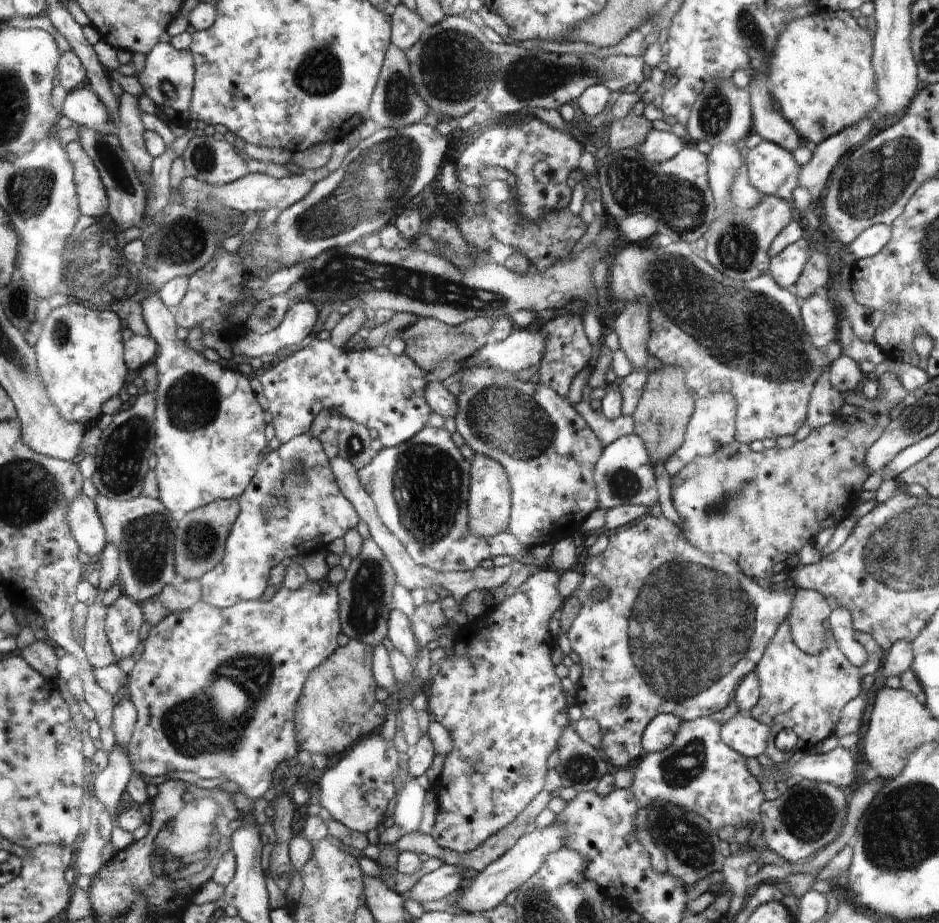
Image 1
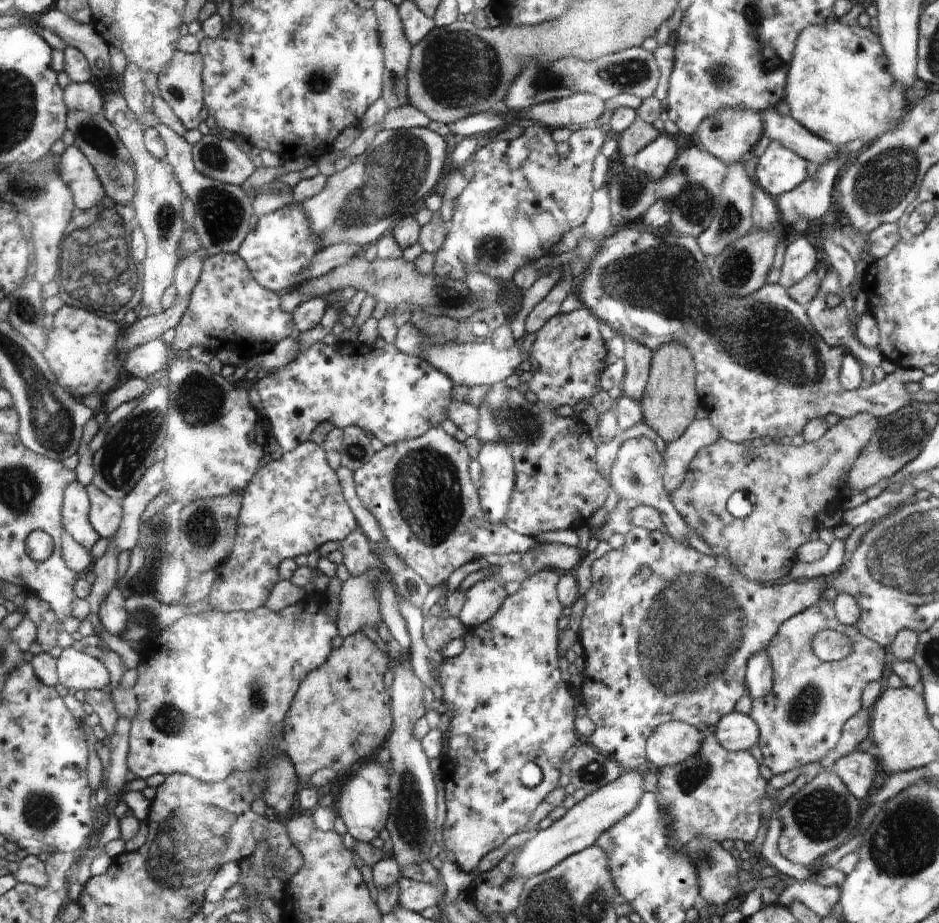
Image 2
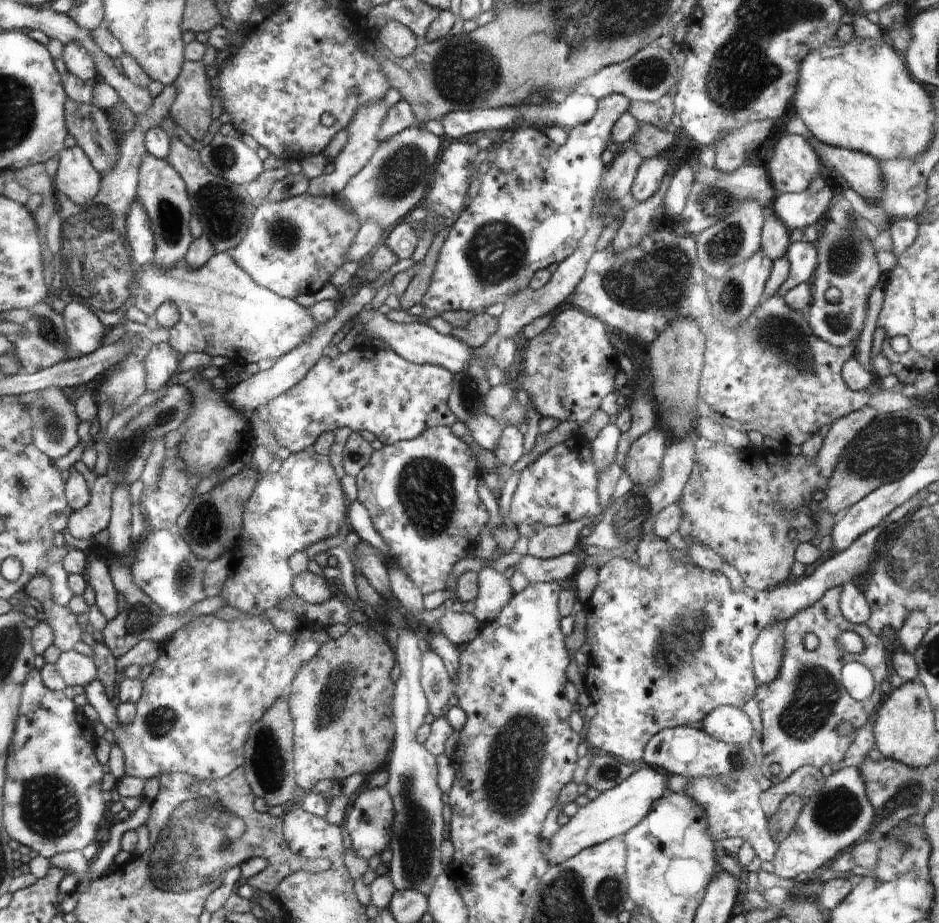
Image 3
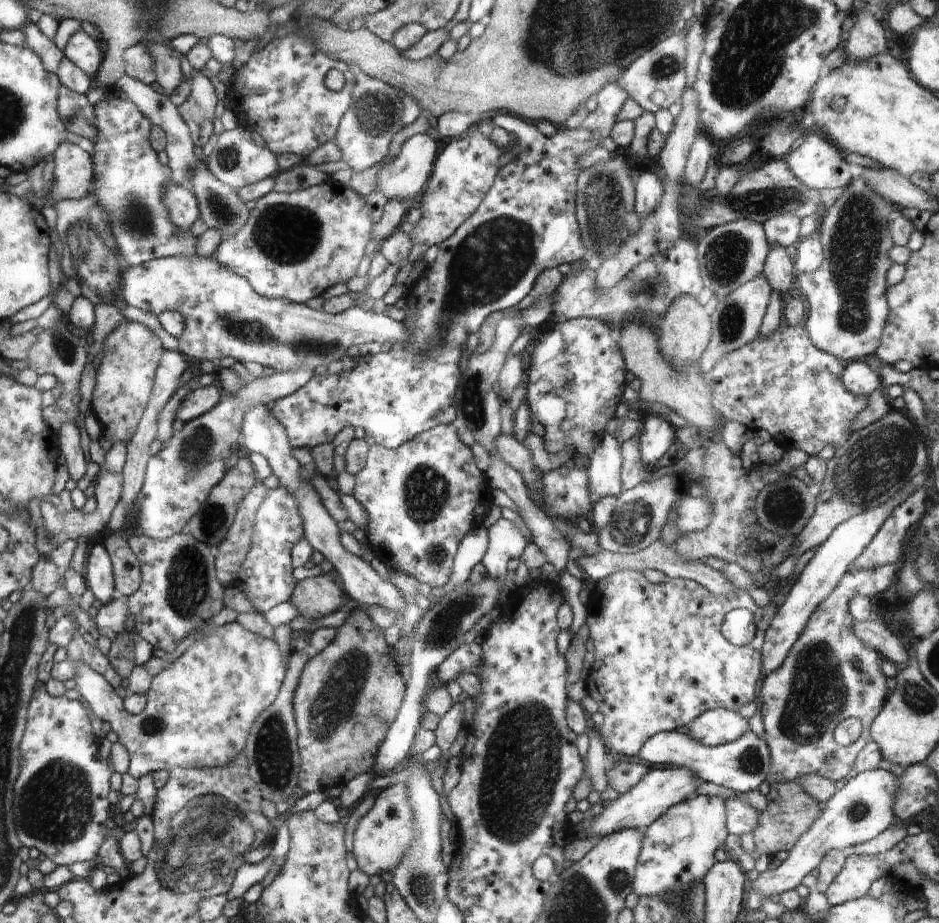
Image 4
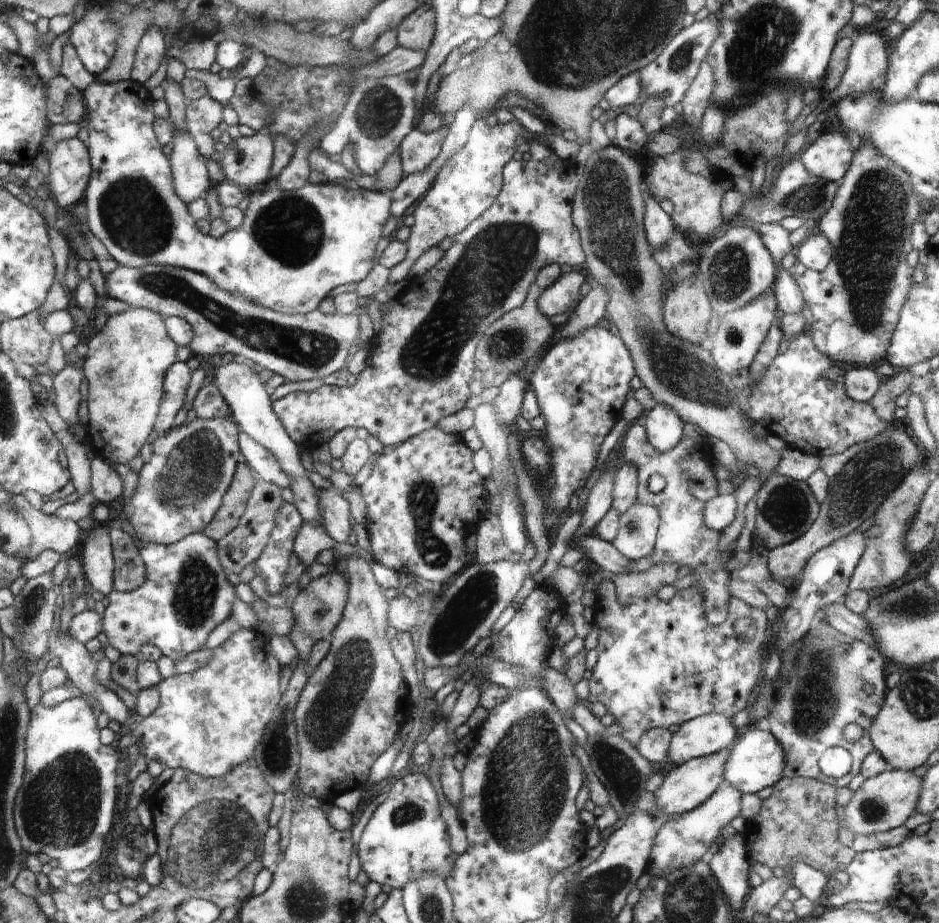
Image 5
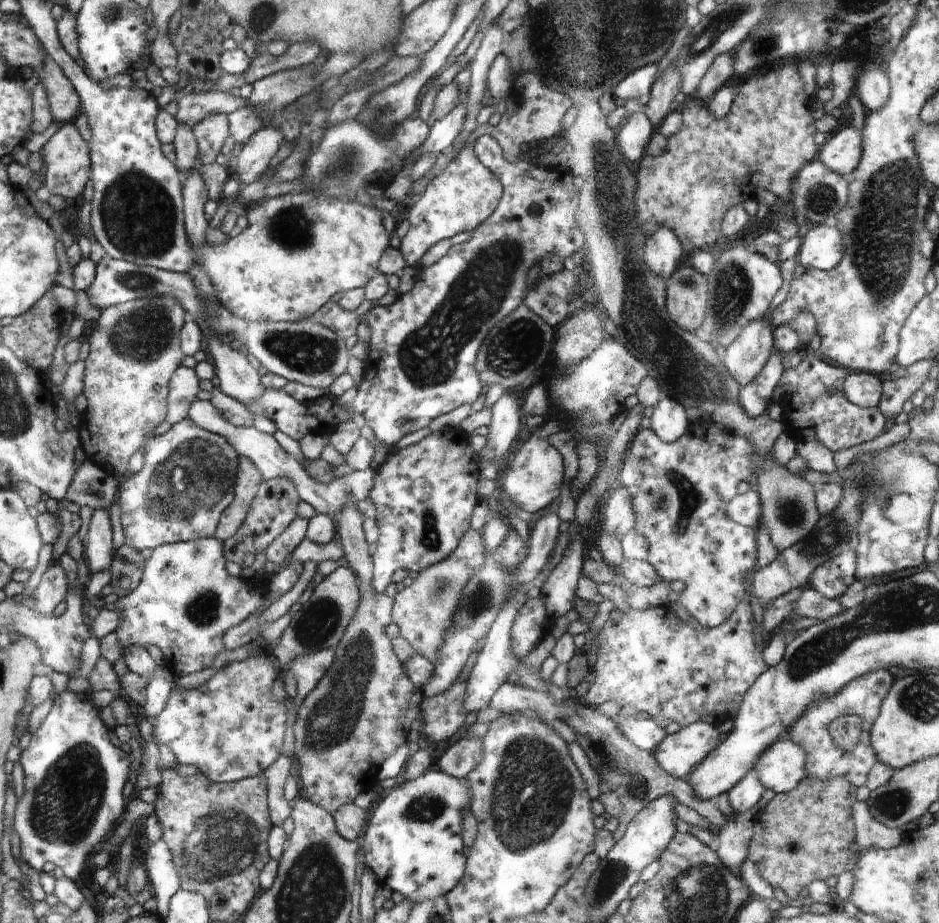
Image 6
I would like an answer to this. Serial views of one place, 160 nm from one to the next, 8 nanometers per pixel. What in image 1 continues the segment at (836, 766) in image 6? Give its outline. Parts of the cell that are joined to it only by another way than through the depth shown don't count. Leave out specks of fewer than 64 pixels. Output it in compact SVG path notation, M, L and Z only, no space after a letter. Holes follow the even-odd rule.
M788 621L781 622L776 629L760 662L755 666L754 672L761 682L761 693L756 706L749 710L752 718L768 725L769 737L763 753L772 762L784 764L792 757L793 752L781 751L774 743L776 735L784 728L790 728L797 734L798 742L794 751L799 750L804 755L834 734L841 710L861 694L864 676L883 666L884 649L869 634L855 631L853 637L868 653L868 660L861 667L853 665L832 638L828 640L830 644L826 650L809 655L795 645Z

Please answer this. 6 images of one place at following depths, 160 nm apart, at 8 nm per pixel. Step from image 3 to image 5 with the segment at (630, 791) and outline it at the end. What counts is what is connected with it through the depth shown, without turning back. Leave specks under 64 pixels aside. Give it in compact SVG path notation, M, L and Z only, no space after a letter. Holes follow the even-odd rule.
M729 749L698 757L674 767L665 777L663 787L654 793L656 804L663 812L670 815L682 815L699 807L707 798L710 798L721 784L724 784L723 772L729 755Z

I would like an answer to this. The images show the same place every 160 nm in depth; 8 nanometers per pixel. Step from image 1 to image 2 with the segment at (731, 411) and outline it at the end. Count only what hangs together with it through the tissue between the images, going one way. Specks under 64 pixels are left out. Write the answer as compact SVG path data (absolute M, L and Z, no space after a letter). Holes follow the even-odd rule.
M703 418L695 419L678 440L666 444L663 482L668 494L672 494L684 482L689 463L698 450L712 445L718 438L720 430L716 430L710 418Z

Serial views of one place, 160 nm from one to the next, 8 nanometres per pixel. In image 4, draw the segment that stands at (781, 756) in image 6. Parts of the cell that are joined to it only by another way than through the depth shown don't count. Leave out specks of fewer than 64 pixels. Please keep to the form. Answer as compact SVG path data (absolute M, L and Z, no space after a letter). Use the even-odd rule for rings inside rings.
M749 728L739 739L716 745L704 746L688 735L676 731L660 731L653 734L639 750L636 759L649 764L684 767L695 772L696 778L704 782L714 782L732 791L745 793L756 791L771 770L771 752L765 736L758 736Z

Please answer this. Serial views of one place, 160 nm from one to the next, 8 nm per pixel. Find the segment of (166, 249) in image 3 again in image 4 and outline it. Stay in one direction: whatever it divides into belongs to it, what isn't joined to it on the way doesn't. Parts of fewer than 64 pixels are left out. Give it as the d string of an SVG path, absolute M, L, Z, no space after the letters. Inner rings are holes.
M172 182L165 195L165 205L168 206L169 217L175 226L176 234L178 229L183 233L190 231L192 224L194 224L200 217L200 209L198 208L195 194L192 191L189 191L186 187L174 185Z

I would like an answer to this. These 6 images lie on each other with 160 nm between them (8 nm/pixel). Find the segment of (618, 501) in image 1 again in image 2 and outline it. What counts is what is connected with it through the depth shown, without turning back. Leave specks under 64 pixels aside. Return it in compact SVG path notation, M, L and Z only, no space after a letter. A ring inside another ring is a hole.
M633 437L624 441L618 448L616 460L614 460L614 466L608 474L607 481L618 500L628 500L629 503L635 503L636 506L644 505L656 508L660 512L668 533L672 534L678 542L689 544L688 536L693 531L686 525L686 522L683 522L676 508L672 505L670 494L666 492L664 487L663 469L663 457L660 456L653 437Z

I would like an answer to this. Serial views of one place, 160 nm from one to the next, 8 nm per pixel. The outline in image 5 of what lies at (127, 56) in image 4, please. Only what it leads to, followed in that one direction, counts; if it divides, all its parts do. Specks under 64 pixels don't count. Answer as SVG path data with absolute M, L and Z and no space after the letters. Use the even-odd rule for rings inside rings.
M156 25L149 26L138 43L131 79L144 84L158 70L166 54L163 32Z

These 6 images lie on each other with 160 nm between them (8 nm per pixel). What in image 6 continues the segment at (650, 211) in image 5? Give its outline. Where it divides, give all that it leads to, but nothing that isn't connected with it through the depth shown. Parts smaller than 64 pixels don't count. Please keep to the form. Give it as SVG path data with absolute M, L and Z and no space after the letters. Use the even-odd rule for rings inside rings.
M656 228L655 233L645 240L644 262L647 269L665 281L682 262L683 246L669 228Z

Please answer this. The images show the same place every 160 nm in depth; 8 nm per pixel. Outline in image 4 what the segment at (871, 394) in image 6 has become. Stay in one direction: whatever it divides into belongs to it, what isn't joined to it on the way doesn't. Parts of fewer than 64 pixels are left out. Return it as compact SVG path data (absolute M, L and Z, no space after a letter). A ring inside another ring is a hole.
M866 360L844 363L843 387L855 395L869 397L875 390L881 389L879 374L870 369Z

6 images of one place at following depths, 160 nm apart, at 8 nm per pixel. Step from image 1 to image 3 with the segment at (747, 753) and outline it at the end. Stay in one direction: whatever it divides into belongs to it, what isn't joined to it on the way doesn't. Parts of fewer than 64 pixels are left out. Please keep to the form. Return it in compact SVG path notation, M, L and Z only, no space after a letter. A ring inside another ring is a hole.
M721 706L711 710L701 724L701 730L706 734L731 745L748 743L755 732L748 715L733 706Z

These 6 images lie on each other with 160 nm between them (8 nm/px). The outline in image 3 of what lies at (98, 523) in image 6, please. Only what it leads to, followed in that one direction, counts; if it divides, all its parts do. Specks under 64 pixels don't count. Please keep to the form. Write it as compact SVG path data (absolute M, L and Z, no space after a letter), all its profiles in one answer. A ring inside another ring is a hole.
M96 558L87 568L87 583L95 592L95 604L109 621L118 614L118 592L104 560Z

